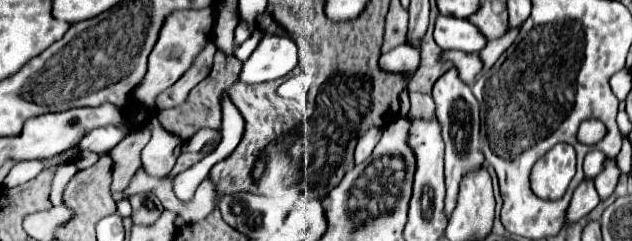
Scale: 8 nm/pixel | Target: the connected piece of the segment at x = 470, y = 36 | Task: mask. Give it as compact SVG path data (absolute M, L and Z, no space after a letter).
M439 16L435 20L433 38L441 50L479 52L487 44L483 34L477 28L473 28L471 22L449 16Z

